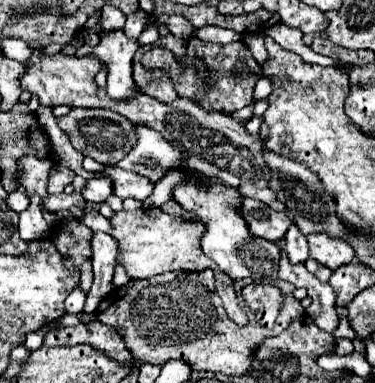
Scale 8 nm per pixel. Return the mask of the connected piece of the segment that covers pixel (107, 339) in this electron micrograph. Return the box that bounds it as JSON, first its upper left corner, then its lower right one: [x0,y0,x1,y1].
[58,320,130,362]

